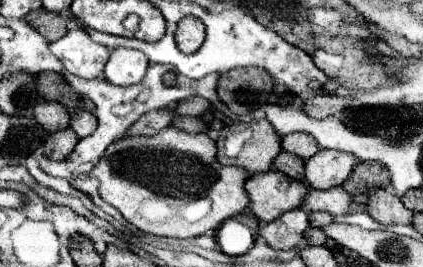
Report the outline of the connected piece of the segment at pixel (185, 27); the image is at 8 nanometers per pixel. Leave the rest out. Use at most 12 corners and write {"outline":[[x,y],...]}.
{"outline":[[185,16],[177,24],[177,46],[191,54],[205,40],[203,22]]}

